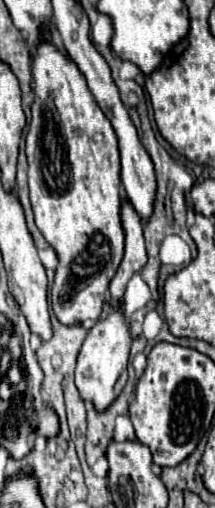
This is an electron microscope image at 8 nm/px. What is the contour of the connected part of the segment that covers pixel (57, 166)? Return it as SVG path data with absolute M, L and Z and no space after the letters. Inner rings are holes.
M44 24L44 38L32 50L32 78L34 78L34 102L32 102L32 120L26 134L26 156L28 156L28 188L30 202L34 210L34 220L46 242L54 248L60 266L56 270L52 286L52 308L56 318L62 324L84 324L96 322L106 302L108 284L114 278L120 260L124 256L124 230L120 220L120 170L118 170L118 146L116 134L94 102L86 78L78 66L62 52L46 34L50 26ZM102 132L104 140L94 142L92 134Z

